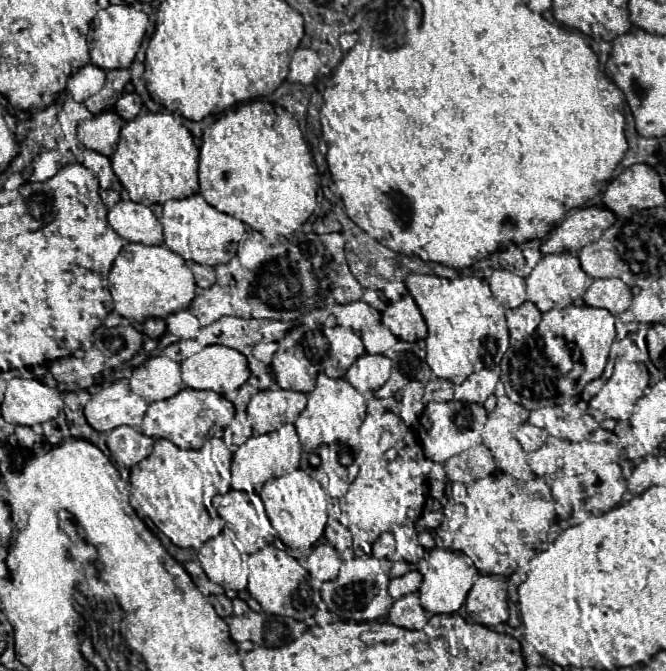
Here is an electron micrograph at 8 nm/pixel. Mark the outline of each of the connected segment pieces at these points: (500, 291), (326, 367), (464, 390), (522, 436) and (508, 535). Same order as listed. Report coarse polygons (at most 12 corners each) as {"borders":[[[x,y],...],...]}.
{"borders":[[[504,268],[488,284],[502,308],[526,302],[524,280]],[[292,328],[272,358],[280,388],[342,376],[362,340],[348,328]],[[474,370],[454,388],[454,398],[484,404],[500,378]],[[524,422],[514,432],[518,444],[532,452],[548,440],[548,432]],[[550,478],[450,486],[436,546],[502,574],[556,522]]]}

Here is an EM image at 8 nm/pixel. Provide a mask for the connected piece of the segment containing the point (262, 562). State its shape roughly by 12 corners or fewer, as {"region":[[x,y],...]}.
{"region":[[284,550],[246,558],[248,592],[266,614],[310,620],[308,572]]}

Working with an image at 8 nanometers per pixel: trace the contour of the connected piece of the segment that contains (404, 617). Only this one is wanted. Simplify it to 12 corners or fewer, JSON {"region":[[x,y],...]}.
{"region":[[418,594],[394,600],[390,622],[418,630],[428,622]]}

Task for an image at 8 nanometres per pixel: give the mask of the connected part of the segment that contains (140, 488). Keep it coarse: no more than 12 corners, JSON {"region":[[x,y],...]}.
{"region":[[156,440],[130,468],[130,504],[174,546],[222,532],[204,492],[230,490],[230,450]]}

